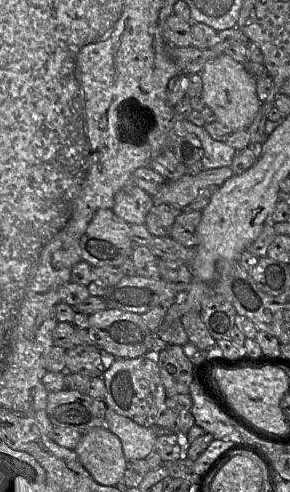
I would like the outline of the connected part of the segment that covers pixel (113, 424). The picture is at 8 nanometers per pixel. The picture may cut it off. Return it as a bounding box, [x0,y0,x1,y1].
[104,407,157,460]

